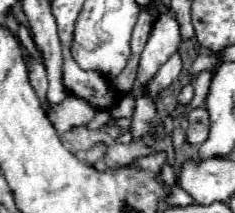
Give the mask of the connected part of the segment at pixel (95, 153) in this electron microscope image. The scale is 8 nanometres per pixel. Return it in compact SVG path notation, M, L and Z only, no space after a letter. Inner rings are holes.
M97 143L97 145L93 145L89 151L87 151L87 163L89 165L95 165L101 157L105 157L105 151L107 151L107 147L105 147L105 143Z

